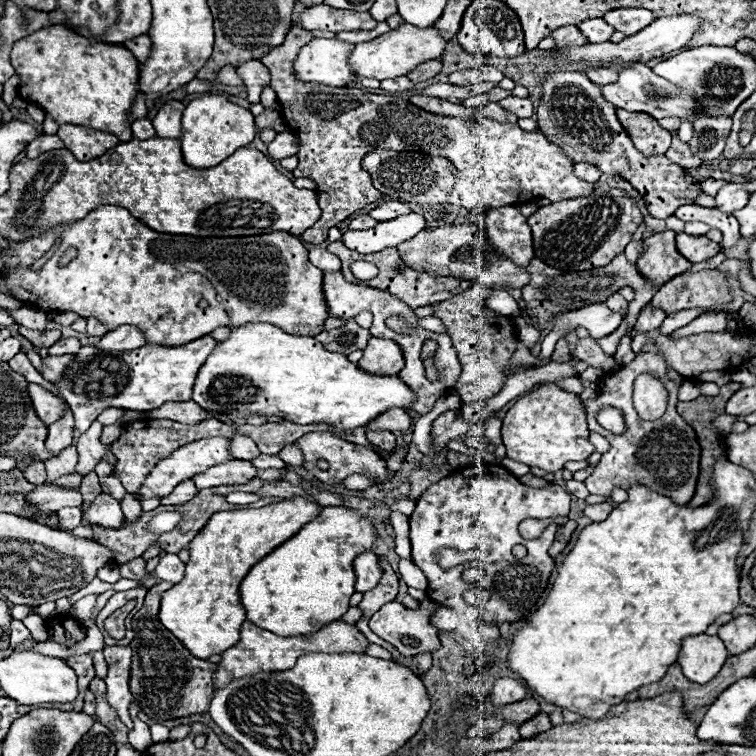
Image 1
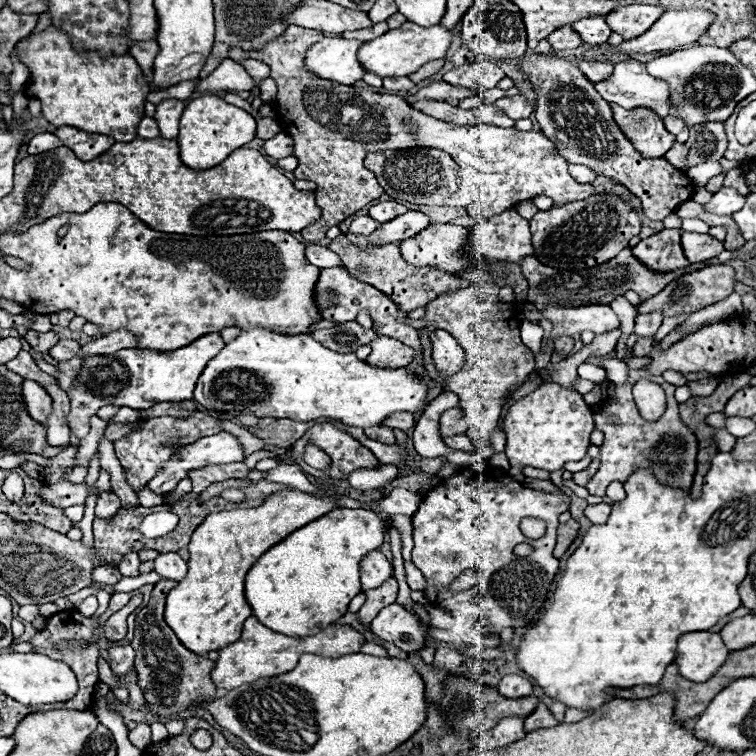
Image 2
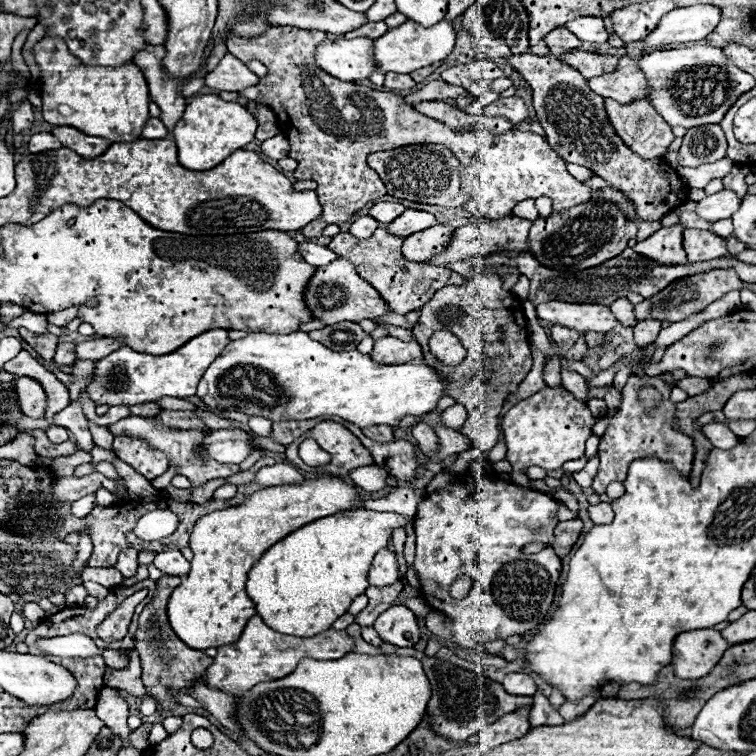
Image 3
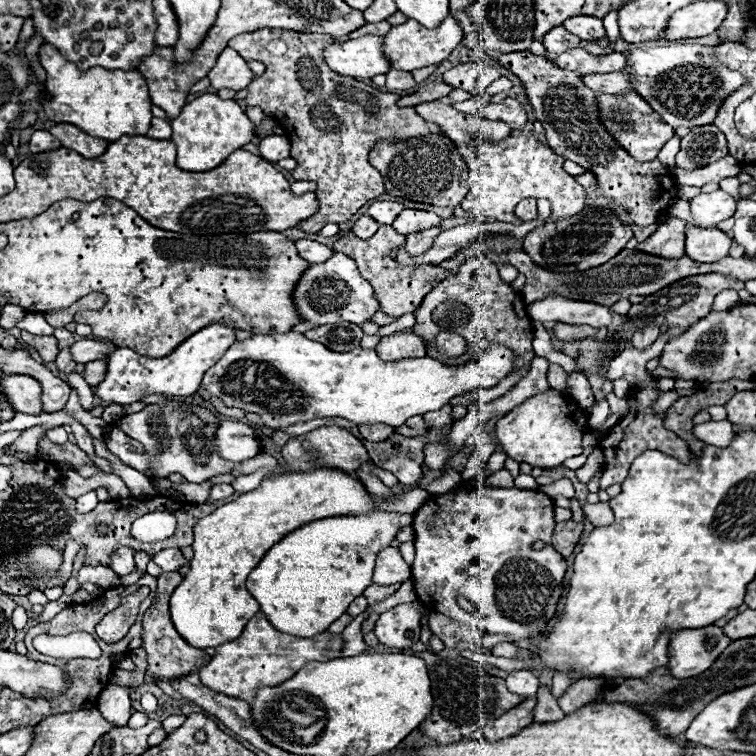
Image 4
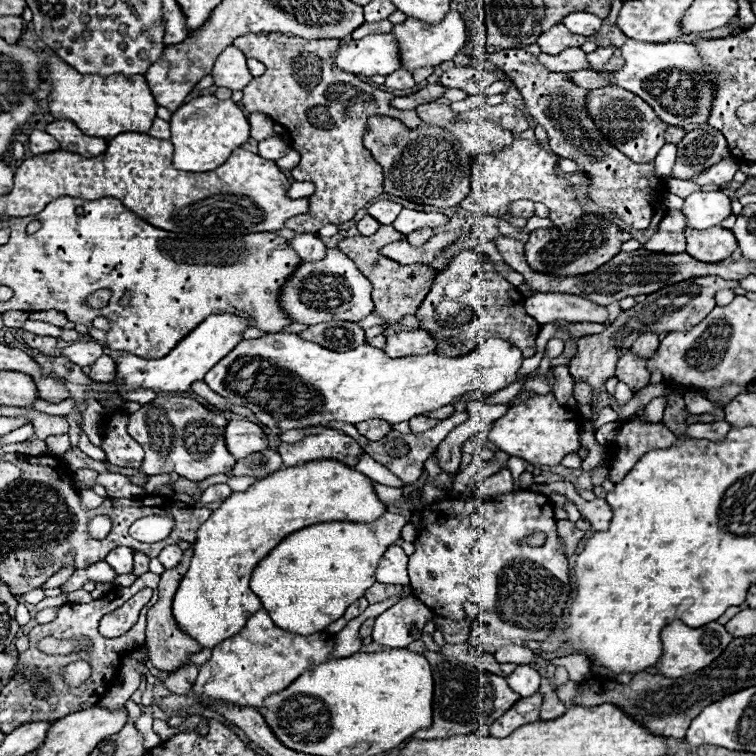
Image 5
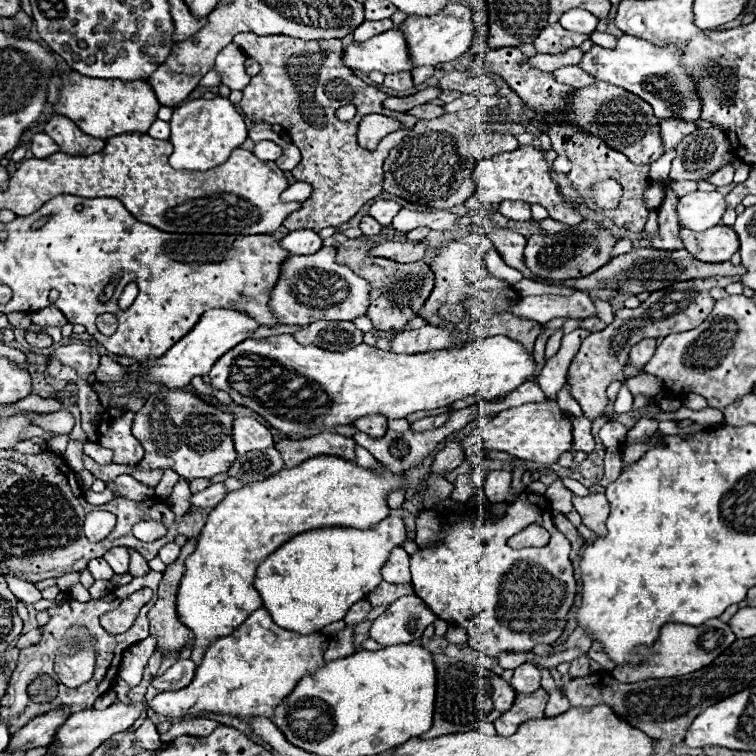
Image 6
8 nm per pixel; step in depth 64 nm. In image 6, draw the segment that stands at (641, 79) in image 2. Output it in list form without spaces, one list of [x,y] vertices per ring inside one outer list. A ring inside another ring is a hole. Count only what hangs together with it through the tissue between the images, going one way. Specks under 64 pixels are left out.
[[[564,66],[564,68],[558,68],[552,74],[554,74],[554,78],[558,82],[568,84],[568,86],[574,86],[574,88],[582,88],[582,86],[594,84],[594,78],[590,74],[586,74],[584,70],[580,70],[578,66]]]

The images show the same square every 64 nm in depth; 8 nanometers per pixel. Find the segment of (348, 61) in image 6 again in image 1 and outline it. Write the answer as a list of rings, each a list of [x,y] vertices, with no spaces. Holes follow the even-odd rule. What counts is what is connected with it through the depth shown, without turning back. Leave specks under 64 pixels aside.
[[[314,38],[296,58],[296,76],[308,82],[346,86],[348,82],[356,80],[356,72],[348,64],[352,50],[354,44],[350,42],[340,42],[336,38]]]

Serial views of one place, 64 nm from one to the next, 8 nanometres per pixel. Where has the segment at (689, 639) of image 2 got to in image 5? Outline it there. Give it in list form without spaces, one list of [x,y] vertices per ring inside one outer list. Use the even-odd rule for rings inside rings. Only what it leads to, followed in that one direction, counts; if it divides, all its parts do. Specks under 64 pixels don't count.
[[[672,622],[666,628],[662,628],[662,658],[652,668],[656,668],[658,674],[670,676],[670,678],[694,674],[694,672],[706,668],[712,660],[716,660],[732,640],[734,640],[734,636],[730,632],[726,632],[726,628],[718,622],[710,622],[700,628],[690,628],[682,622]]]

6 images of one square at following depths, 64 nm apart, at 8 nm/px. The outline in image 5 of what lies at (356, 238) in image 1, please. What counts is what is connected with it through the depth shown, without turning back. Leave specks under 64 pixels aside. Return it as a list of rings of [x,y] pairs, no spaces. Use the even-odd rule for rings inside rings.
[[[402,210],[398,214],[398,218],[394,220],[394,228],[400,232],[400,234],[410,234],[414,230],[420,230],[420,228],[438,228],[438,226],[444,226],[448,224],[450,218],[440,214],[440,212],[416,212],[416,210]]]

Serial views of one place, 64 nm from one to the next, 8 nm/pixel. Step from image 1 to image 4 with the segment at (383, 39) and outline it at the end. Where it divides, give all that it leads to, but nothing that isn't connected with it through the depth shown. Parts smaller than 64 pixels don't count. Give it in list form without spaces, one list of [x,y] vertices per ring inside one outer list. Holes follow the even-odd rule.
[[[448,16],[440,26],[436,28],[424,28],[416,20],[406,20],[400,26],[392,26],[386,34],[386,56],[396,70],[412,72],[416,68],[424,68],[430,64],[440,64],[448,60],[452,50],[462,42],[462,28],[454,16]]]

